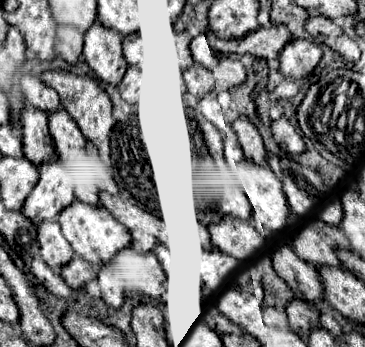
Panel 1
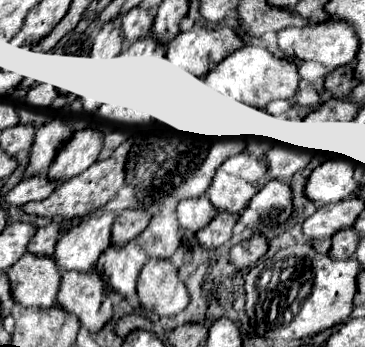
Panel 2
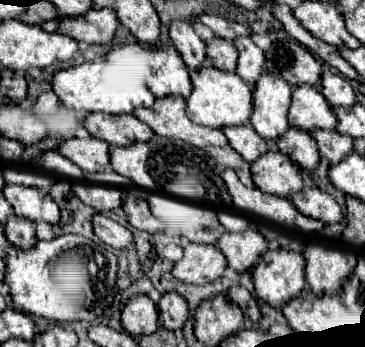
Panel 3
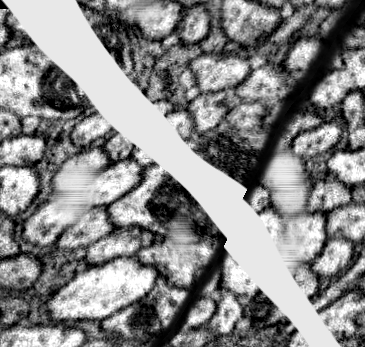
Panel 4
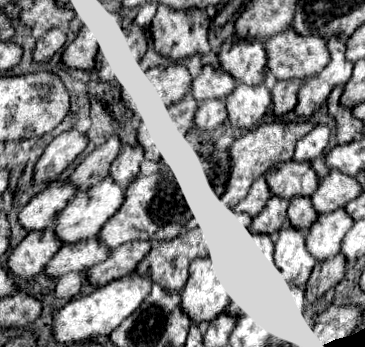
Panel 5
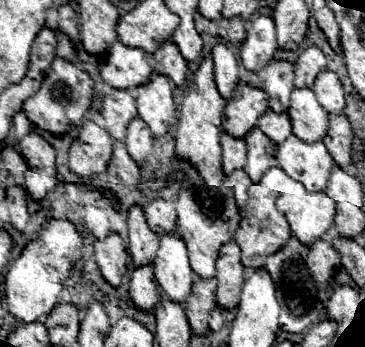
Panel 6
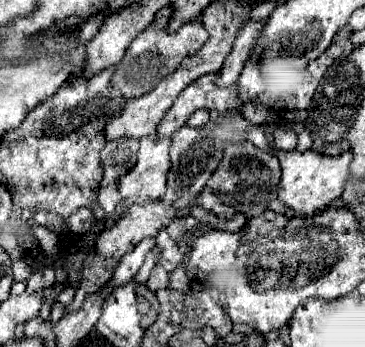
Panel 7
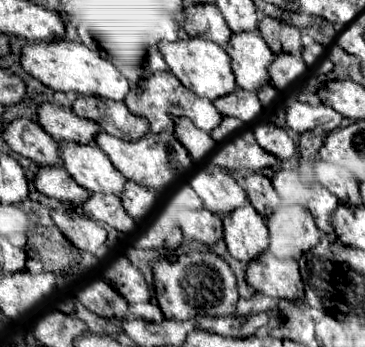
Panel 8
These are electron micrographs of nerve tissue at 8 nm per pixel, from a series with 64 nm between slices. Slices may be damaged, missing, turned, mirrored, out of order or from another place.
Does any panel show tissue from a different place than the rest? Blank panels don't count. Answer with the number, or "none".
7

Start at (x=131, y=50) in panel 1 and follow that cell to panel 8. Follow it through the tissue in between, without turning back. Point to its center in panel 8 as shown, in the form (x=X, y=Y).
(x=205, y=227)

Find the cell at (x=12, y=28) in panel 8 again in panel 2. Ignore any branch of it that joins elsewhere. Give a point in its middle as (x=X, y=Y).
(x=335, y=44)

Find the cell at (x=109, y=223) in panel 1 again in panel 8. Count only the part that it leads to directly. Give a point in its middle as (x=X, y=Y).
(x=202, y=66)

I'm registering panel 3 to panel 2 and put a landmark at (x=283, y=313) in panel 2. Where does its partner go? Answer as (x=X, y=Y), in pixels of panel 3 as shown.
(x=85, y=299)

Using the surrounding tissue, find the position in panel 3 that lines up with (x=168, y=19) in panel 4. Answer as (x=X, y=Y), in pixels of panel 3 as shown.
(x=145, y=313)

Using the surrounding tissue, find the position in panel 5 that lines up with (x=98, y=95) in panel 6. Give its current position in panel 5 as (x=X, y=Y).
(x=207, y=65)

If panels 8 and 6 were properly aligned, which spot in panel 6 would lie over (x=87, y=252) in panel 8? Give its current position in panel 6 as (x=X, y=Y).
(x=98, y=254)

